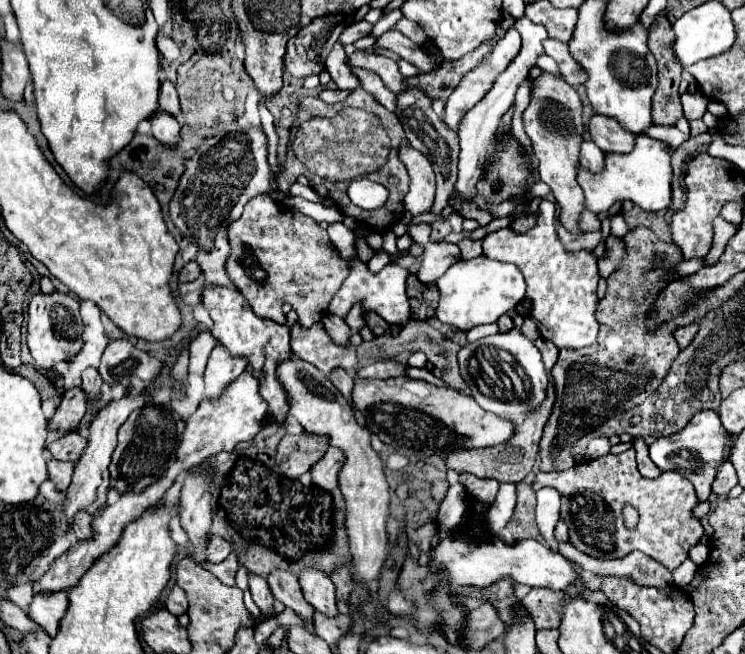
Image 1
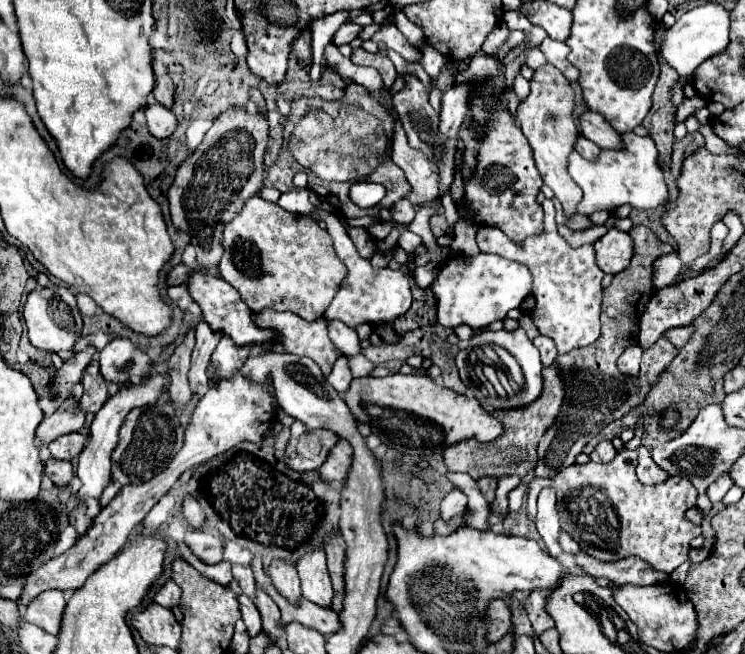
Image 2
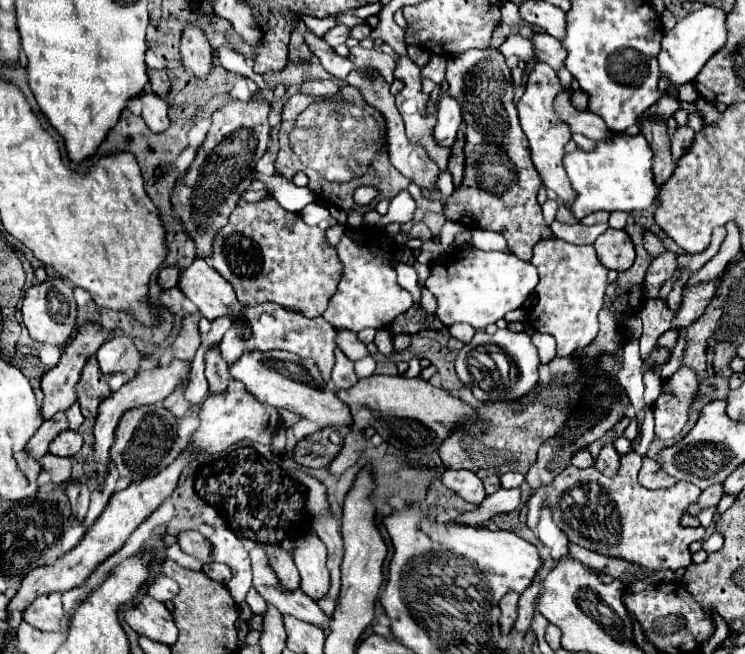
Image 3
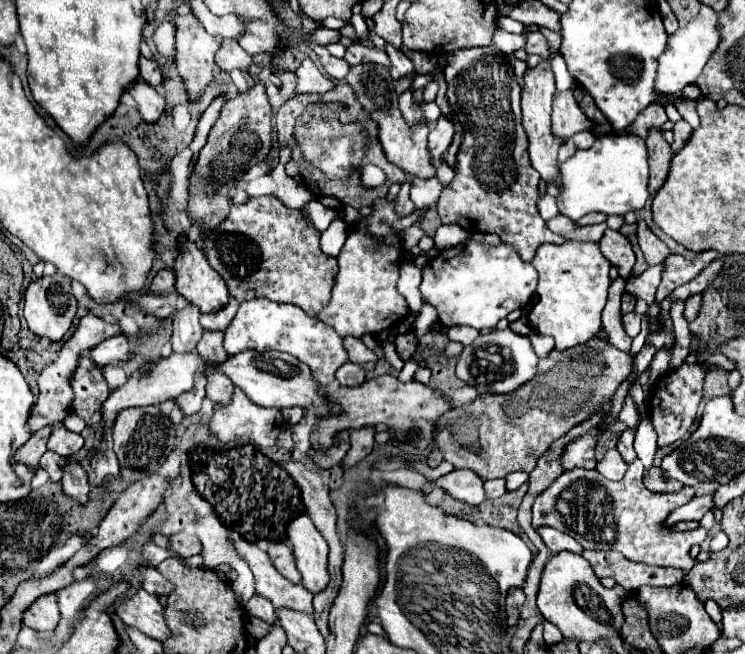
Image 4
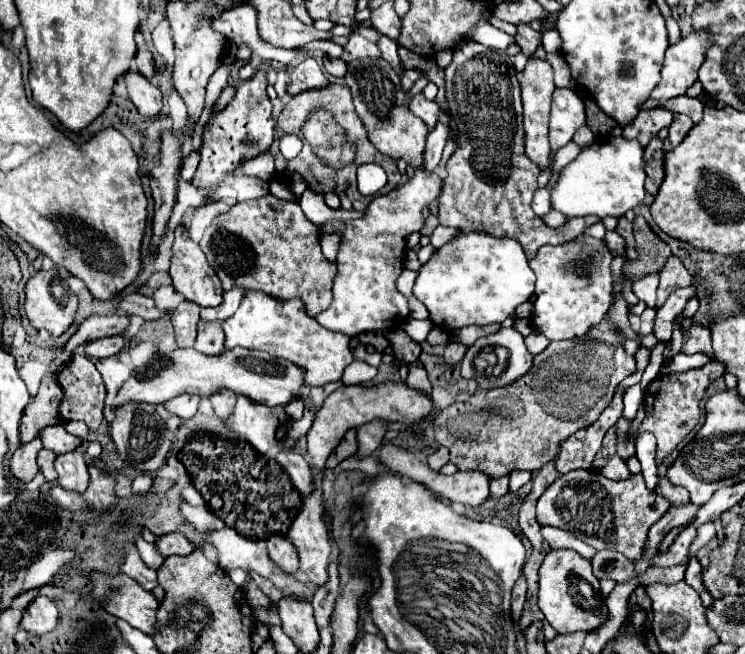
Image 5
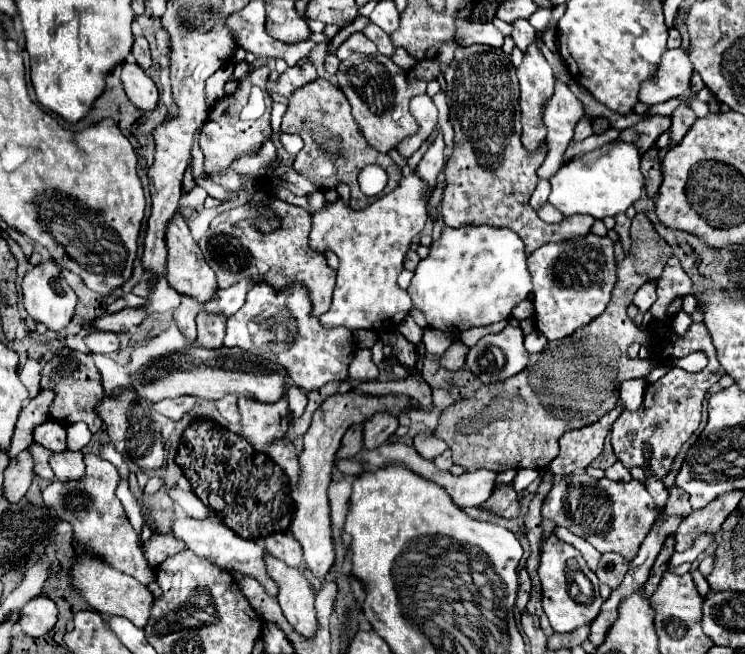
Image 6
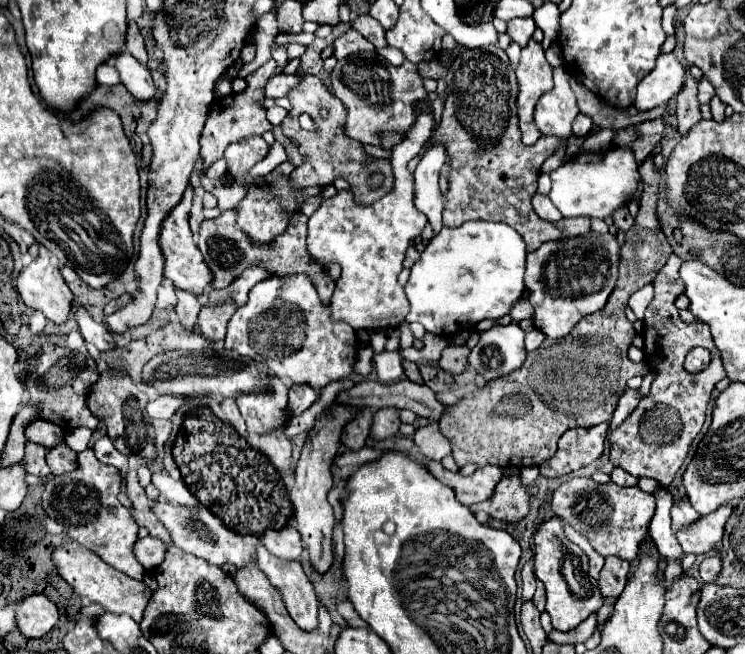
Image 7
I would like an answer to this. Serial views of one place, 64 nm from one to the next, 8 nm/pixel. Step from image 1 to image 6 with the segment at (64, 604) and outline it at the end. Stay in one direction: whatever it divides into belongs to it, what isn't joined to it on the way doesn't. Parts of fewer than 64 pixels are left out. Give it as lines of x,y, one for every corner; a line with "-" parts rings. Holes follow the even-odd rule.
36,596
22,608
18,624
28,636
44,636
56,624
56,614
56,604
48,596

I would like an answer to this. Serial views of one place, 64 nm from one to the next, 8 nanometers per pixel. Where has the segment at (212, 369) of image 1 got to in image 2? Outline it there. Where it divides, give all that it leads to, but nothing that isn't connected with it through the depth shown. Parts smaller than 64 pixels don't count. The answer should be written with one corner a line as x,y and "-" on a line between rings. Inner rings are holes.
226,336
220,340
220,344
216,346
210,362
216,364
216,374
218,378
230,378
232,374
238,372
238,368
242,366
242,362
250,356
254,344
250,348
234,348
234,344
230,344
230,340
226,340

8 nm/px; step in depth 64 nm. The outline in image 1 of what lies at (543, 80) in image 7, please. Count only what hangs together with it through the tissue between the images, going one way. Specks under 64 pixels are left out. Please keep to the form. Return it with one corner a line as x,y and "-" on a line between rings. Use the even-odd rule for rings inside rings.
542,72
532,82
532,98
528,108
522,114
524,130
532,142
534,156
538,158
538,176
546,182
560,204
560,224
570,232
580,232
578,216
584,210
584,194
576,182
576,164
580,142
584,140
584,122
582,122
582,102
578,92
564,80
564,76
554,76

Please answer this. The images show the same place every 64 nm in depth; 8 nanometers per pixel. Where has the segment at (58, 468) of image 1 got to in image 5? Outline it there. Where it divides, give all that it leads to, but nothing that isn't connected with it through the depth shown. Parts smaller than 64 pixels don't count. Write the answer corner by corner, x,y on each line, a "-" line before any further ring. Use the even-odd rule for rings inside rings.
42,448
38,452
38,468
40,468
40,472
44,474
44,478
48,482
56,482
56,478
58,478
58,474
54,470
54,464
52,464
54,458
56,458
56,454
54,452
48,452
46,448

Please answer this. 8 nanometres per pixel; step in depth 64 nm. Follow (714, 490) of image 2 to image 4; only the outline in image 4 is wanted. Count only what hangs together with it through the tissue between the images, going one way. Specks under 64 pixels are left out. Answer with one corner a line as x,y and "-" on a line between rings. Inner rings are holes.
700,496
700,498
692,498
690,502
678,506
676,510
672,510
666,520
664,520
664,528
674,526
676,522
684,522
684,520
700,520
712,506
712,496

